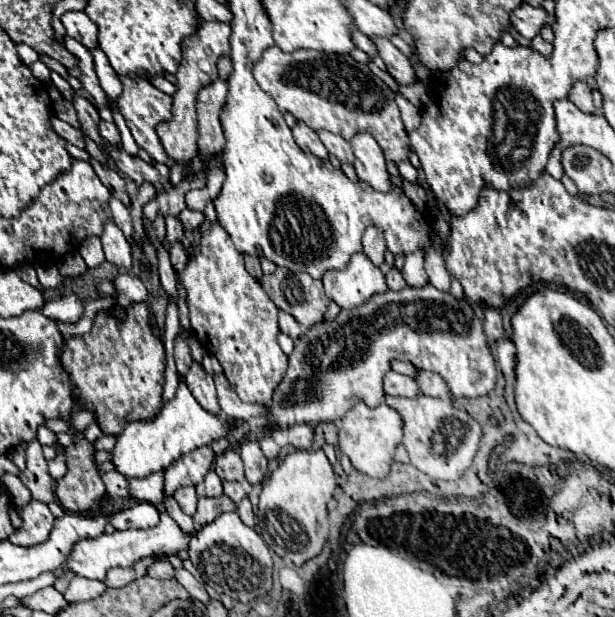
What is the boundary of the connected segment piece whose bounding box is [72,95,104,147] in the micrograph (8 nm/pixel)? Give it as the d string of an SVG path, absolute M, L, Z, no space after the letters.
M76 95L76 97L72 99L72 103L74 103L76 111L78 111L78 117L80 117L80 123L82 123L82 131L84 131L92 141L96 141L98 147L102 147L102 145L104 145L104 139L98 135L100 115L98 115L96 107L94 107L88 99L84 99L84 97L80 97L80 95Z

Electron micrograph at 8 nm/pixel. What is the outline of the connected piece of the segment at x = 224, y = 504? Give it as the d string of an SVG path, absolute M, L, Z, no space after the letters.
M200 497L198 499L198 509L196 509L196 515L192 517L196 525L208 525L212 523L220 513L226 513L226 511L236 511L236 505L226 497L218 497L218 499L208 499L208 497Z

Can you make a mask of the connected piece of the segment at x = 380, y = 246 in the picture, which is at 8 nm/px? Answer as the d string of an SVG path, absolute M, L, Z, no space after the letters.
M368 227L362 235L362 253L368 255L368 259L372 259L372 263L382 265L384 251L386 251L386 243L384 243L382 233L376 227Z

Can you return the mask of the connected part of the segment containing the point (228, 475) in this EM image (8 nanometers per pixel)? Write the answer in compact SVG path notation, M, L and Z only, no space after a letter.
M226 449L222 455L216 457L214 461L214 469L220 475L222 481L238 481L238 483L246 483L246 475L244 475L244 467L242 467L242 459L236 451Z

